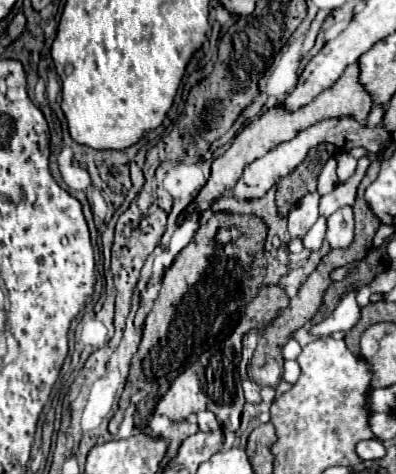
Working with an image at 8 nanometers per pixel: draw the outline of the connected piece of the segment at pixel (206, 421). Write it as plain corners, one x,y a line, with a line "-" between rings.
197,412
197,422
199,422
199,428
203,430
203,432
211,432
211,430
217,430
219,428
219,424
217,424
217,420
215,420
215,414
213,412

